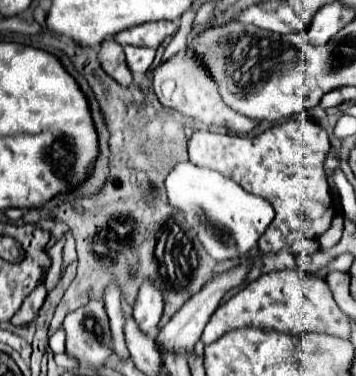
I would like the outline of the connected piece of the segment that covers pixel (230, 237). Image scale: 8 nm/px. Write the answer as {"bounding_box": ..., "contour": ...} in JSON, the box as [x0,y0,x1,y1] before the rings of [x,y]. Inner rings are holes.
{"bounding_box":[165,161,275,261],"contour":[[[189,161],[179,163],[167,175],[165,187],[169,203],[183,211],[187,223],[197,231],[197,237],[215,261],[239,259],[251,253],[275,215],[273,207],[263,197],[245,193],[245,189],[241,189],[235,181],[229,181],[229,177],[213,169],[197,167]]]}

